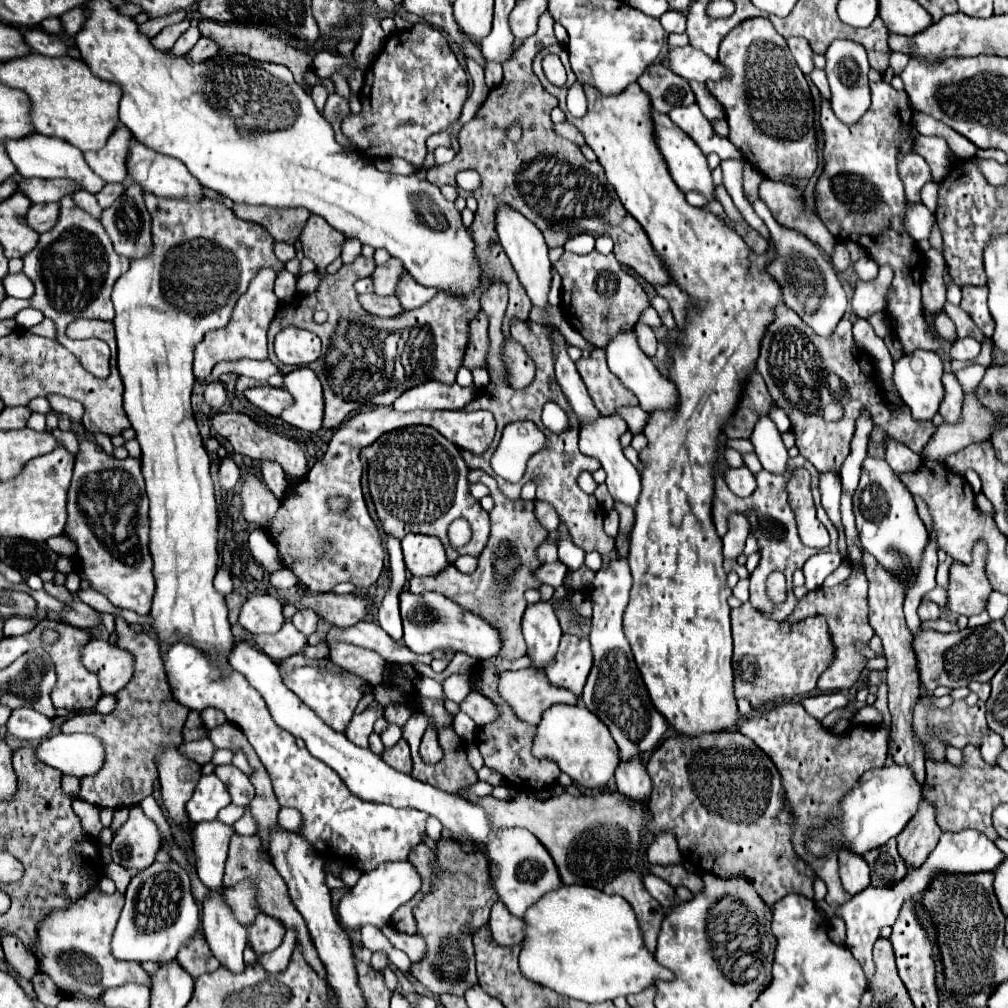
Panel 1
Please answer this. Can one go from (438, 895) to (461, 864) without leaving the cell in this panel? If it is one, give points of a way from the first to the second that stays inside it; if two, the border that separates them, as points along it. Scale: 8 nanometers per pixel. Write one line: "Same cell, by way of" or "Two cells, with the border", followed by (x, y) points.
Same cell, by way of (452, 879)

